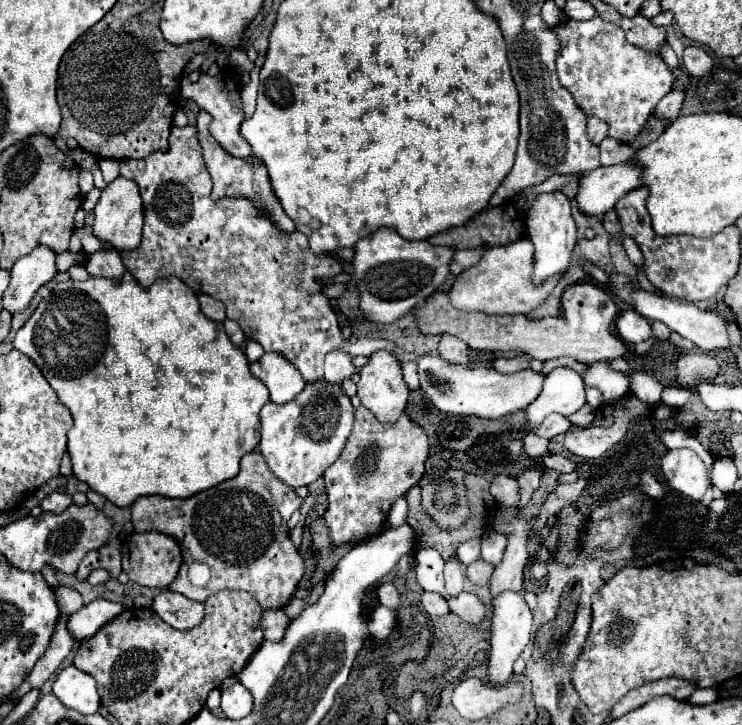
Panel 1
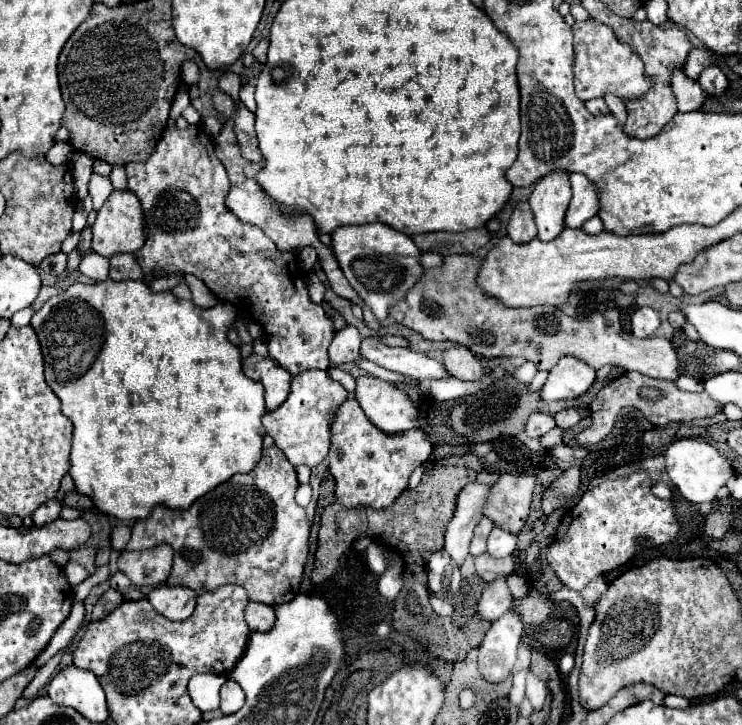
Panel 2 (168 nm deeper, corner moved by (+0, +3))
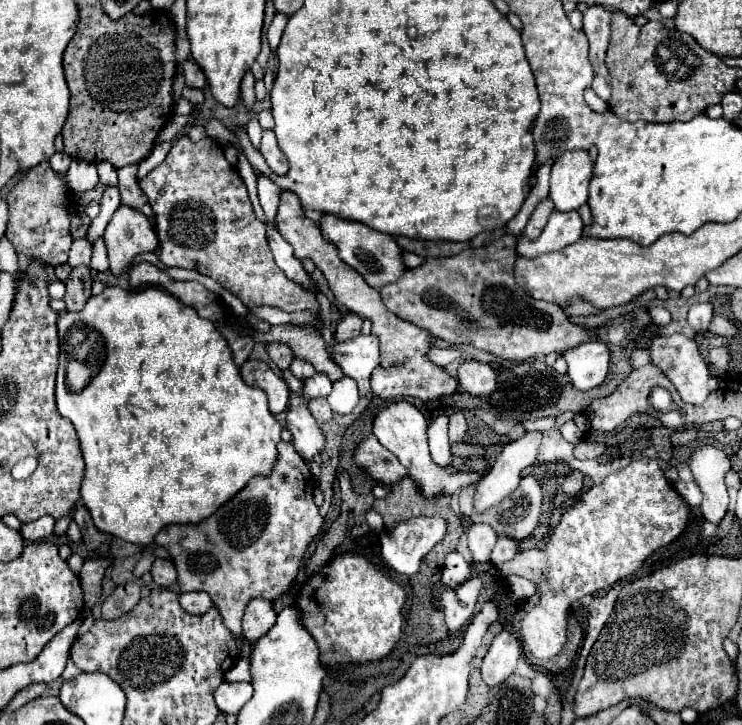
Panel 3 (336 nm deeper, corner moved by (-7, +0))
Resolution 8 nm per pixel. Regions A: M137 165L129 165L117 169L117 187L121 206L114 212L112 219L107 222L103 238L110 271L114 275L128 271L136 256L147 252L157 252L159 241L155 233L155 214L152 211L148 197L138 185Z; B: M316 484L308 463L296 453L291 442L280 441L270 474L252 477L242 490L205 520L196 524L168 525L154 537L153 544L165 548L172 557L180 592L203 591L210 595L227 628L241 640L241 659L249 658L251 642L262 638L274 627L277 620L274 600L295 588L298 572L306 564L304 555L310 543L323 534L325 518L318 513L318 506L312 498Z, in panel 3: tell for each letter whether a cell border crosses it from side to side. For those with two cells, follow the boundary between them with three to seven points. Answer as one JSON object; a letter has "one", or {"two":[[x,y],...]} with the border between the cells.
{"A":{"two":[[121,204],[130,205],[138,209],[153,225]]},"B":{"two":[[272,603],[268,599],[254,598],[245,607],[241,618],[241,630],[250,643]]}}

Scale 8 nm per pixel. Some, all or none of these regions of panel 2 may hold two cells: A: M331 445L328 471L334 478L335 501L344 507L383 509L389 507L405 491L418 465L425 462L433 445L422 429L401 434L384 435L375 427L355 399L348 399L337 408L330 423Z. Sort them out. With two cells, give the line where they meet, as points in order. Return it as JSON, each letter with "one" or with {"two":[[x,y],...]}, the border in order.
{"A":"one"}

